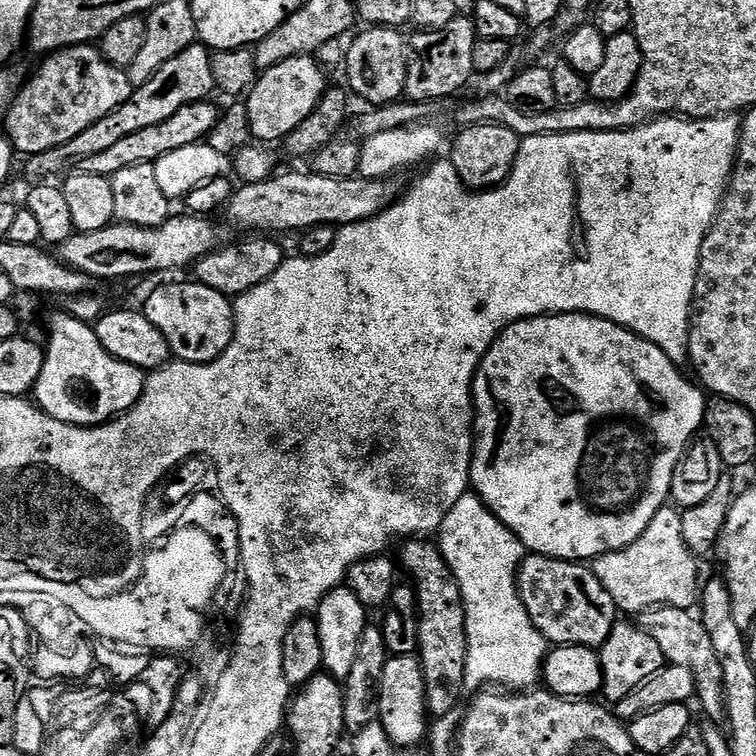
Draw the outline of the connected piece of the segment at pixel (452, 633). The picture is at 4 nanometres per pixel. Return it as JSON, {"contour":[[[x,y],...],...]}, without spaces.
{"contour":[[[408,538],[398,555],[399,563],[409,572],[416,589],[416,603],[420,605],[420,647],[418,659],[424,668],[424,695],[428,698],[428,710],[433,717],[441,718],[453,711],[465,691],[464,675],[468,657],[466,638],[466,614],[459,582],[443,554],[428,538]]]}

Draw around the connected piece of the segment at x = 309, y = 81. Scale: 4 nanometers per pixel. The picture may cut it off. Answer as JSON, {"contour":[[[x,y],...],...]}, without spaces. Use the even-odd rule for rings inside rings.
{"contour":[[[312,56],[286,58],[286,62],[278,62],[278,66],[263,69],[259,73],[256,83],[252,85],[246,96],[250,130],[253,137],[260,142],[273,142],[272,140],[283,141],[290,135],[314,110],[314,106],[318,106],[318,102],[322,98],[326,87],[324,76],[326,76],[325,69],[321,68],[319,60]]]}

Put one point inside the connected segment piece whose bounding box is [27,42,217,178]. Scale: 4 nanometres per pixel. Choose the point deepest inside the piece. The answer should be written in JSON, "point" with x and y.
{"point":[189,78]}

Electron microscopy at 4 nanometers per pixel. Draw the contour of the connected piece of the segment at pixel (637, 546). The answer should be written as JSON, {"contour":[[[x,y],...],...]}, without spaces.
{"contour":[[[672,507],[660,508],[650,526],[646,526],[630,546],[607,552],[591,561],[592,573],[602,586],[606,586],[606,594],[614,598],[621,613],[639,614],[661,606],[689,610],[697,607],[698,593],[702,588],[700,572],[696,569],[698,560],[686,546],[686,538],[682,538],[681,509]]]}

